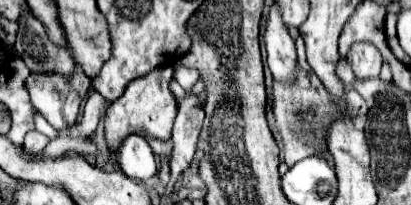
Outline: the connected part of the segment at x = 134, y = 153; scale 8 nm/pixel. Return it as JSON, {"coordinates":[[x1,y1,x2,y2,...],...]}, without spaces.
{"coordinates":[[129,135,121,141,115,153,117,167,133,179,149,179,155,175,155,157,149,151,149,143,141,135]]}

